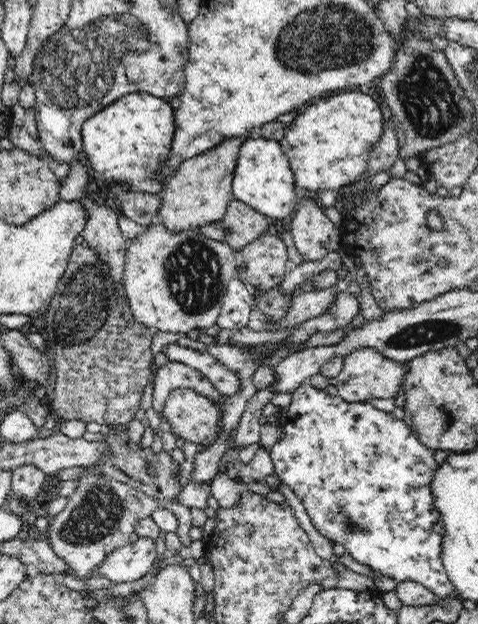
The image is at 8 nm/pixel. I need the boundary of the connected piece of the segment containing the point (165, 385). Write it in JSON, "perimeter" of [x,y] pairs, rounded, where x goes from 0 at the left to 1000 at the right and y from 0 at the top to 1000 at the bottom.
{"perimeter":[[[351,580],[331,588],[318,617],[318,654],[335,663],[356,630],[368,623],[397,623],[458,649],[467,635],[418,595],[372,580]]]}

